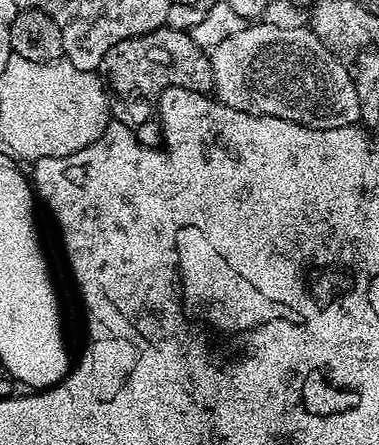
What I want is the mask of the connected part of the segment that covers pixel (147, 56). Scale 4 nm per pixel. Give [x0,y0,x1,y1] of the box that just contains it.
[100,25,214,128]

